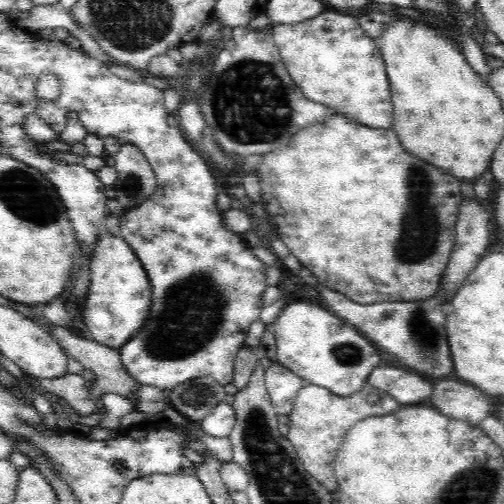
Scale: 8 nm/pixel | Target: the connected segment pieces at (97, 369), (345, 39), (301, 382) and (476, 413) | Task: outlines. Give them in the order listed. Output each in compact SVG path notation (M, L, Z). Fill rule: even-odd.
M57 325L49 326L49 333L53 339L63 348L63 351L70 356L70 358L76 359L84 369L88 369L94 373L96 376L96 388L92 390L90 394L90 401L92 403L97 403L102 396L106 394L119 395L136 403L136 400L140 400L139 392L141 383L136 382L134 378L128 375L124 365L121 362L121 356L117 349L110 348L105 344L100 344L100 342L95 340L88 340L84 337L74 335L70 332L69 328L61 327Z
M329 9L300 23L274 25L271 35L289 75L308 100L328 104L360 124L392 129L391 84L383 56L376 40L360 28L355 14Z
M272 362L265 373L265 384L272 405L278 414L289 415L292 412L296 394L302 388L309 386L308 380L300 378L278 362Z
M440 380L432 392L432 406L446 416L460 418L472 426L478 426L490 414L488 396L480 388L456 382Z

